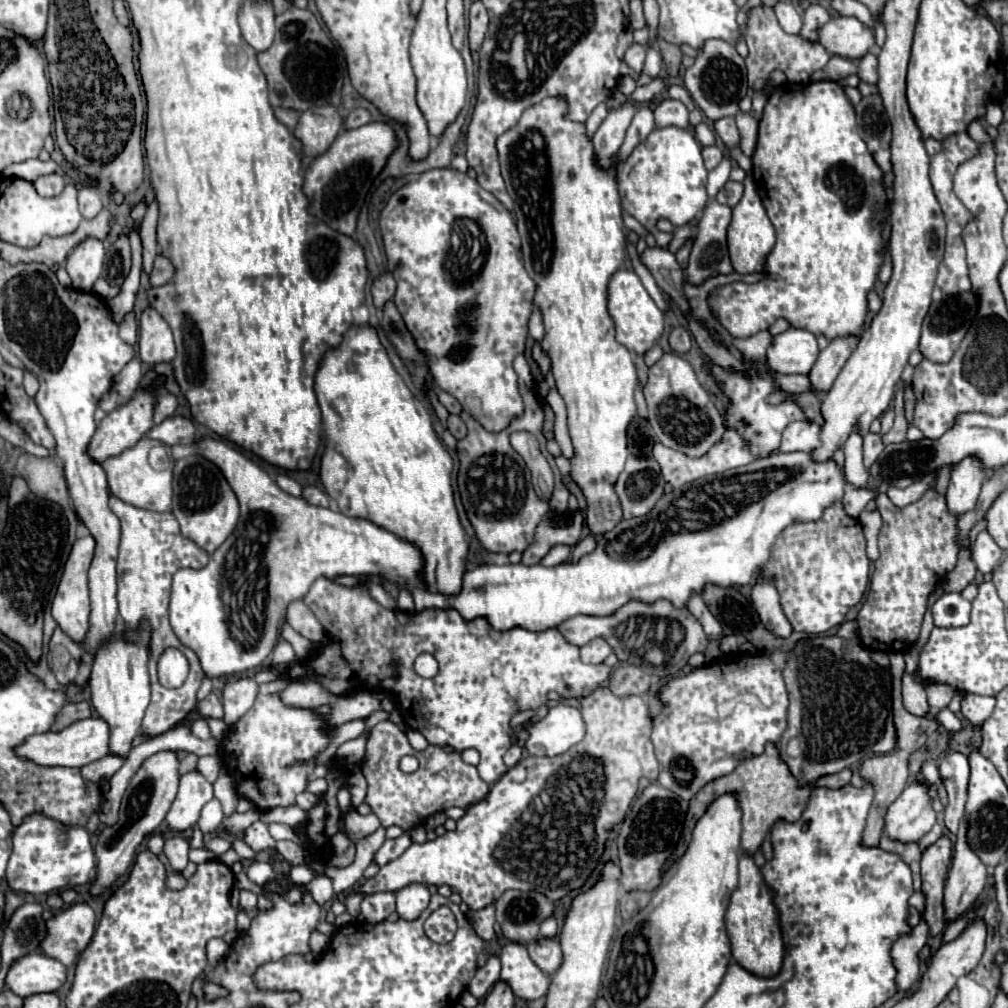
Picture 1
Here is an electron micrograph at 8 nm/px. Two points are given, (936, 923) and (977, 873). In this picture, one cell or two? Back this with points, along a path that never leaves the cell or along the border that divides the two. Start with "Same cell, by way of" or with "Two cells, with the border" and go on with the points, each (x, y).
Two cells, with the border (947, 921), (944, 918), (944, 888), (946, 885), (946, 878), (948, 878), (948, 868), (950, 868), (950, 862), (953, 858), (952, 844)

